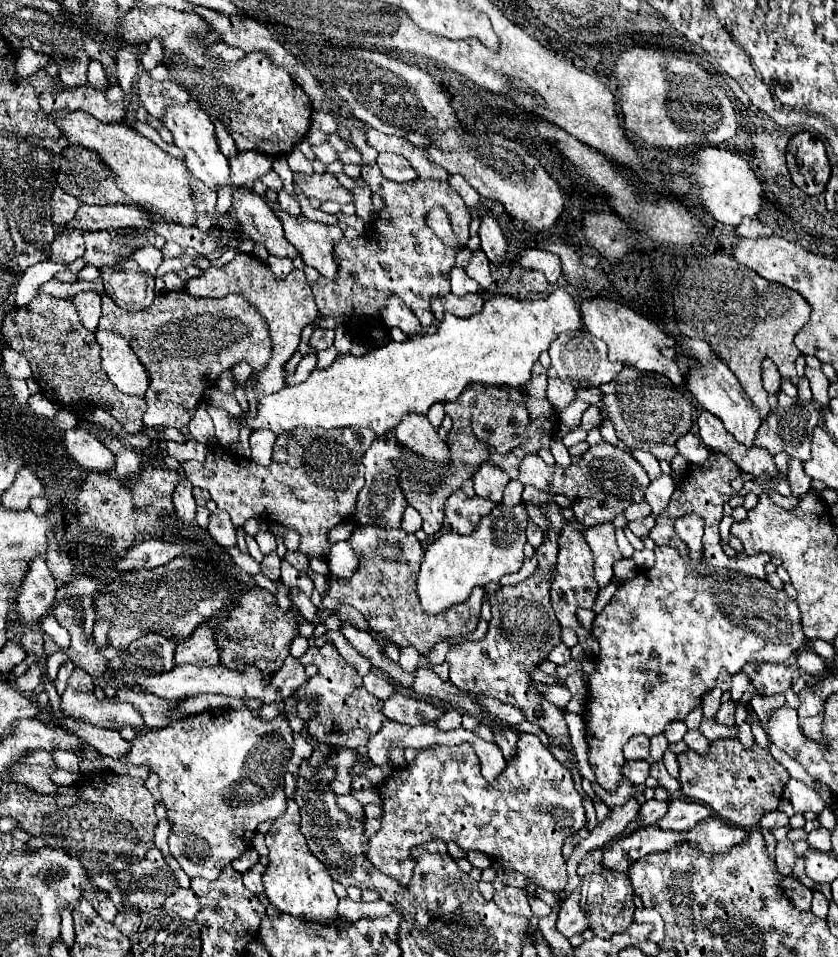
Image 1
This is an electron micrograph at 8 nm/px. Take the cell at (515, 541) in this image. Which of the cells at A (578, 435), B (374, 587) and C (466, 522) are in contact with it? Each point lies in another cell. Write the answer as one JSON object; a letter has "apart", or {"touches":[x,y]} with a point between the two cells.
{"A":"apart","B":{"touches":[443,610]},"C":{"touches":[476,525]}}

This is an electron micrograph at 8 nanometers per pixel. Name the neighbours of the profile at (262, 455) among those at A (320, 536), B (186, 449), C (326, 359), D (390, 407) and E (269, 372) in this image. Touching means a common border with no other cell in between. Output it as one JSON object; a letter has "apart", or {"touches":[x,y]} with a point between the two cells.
{"A":{"touches":[270,459]},"B":"apart","C":"apart","D":{"touches":[266,429]},"E":"apart"}

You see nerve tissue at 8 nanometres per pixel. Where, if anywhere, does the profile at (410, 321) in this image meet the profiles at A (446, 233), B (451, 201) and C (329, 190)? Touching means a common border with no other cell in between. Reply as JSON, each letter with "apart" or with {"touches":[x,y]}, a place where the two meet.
{"A":"apart","B":{"touches":[403,305]},"C":"apart"}

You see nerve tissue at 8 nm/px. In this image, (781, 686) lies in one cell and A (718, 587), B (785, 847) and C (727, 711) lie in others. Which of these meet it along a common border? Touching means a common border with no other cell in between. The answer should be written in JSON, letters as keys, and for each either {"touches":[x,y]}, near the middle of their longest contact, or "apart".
{"A":{"touches":[764,662]},"B":"apart","C":"apart"}

